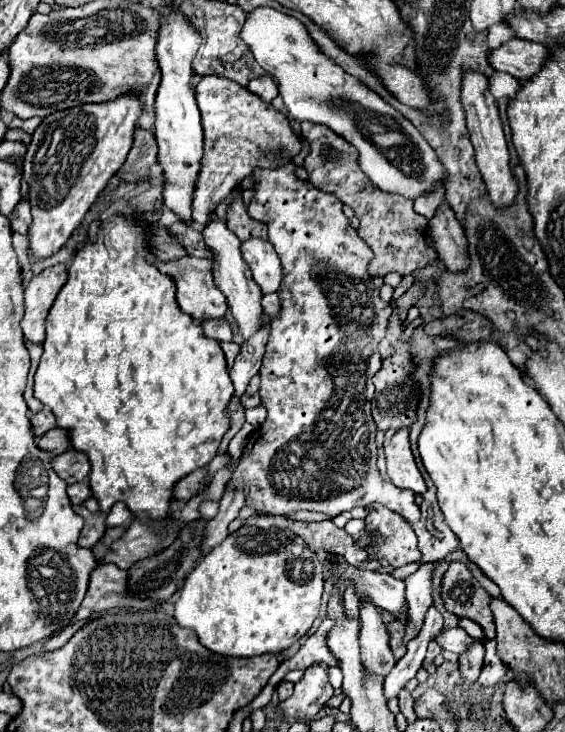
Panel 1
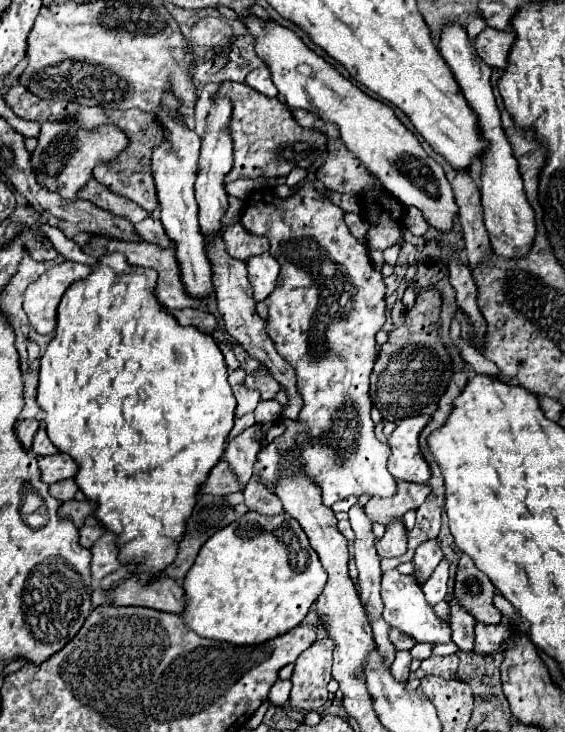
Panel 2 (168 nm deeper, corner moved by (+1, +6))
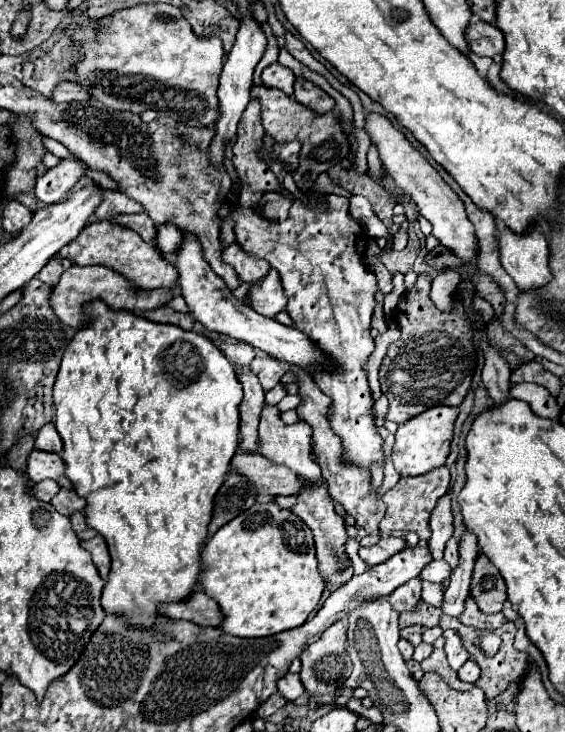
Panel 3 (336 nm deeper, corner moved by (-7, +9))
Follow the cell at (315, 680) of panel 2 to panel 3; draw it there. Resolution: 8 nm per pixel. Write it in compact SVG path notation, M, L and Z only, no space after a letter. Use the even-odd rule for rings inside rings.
M343 621L331 625L323 637L315 643L311 643L303 653L301 653L301 683L307 691L307 695L317 697L317 695L331 695L339 687L339 677L343 673L343 683L351 675L351 661L347 653L347 627Z

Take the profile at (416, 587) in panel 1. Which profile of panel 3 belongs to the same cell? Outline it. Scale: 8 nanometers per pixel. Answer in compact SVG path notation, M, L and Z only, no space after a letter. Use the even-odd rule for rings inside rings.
M451 493L443 495L431 513L431 539L427 541L427 547L433 559L443 559L445 543L453 535L453 515L451 515L449 495Z

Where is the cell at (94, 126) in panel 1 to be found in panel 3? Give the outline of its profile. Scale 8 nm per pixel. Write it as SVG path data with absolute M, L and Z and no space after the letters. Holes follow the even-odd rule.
M61 159L59 165L47 169L45 175L36 178L35 195L39 201L51 205L59 203L69 189L85 175L87 165L81 159Z

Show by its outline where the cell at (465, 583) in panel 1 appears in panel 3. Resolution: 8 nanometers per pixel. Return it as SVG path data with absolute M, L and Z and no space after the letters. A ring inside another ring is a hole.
M479 553L473 569L471 579L471 597L475 599L477 607L485 613L499 613L507 599L505 581L501 573L489 563L489 559Z

